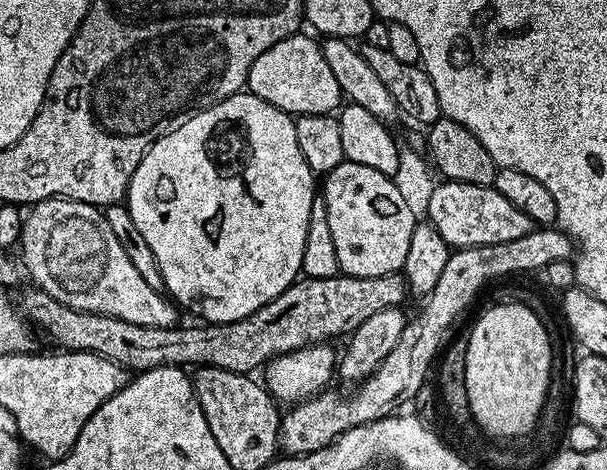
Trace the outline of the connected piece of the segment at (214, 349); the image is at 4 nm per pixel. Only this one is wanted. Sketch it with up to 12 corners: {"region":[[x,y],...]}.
{"region":[[402,272],[296,280],[207,329],[82,313],[38,287],[21,312],[60,350],[135,375],[258,365],[402,306]]}

